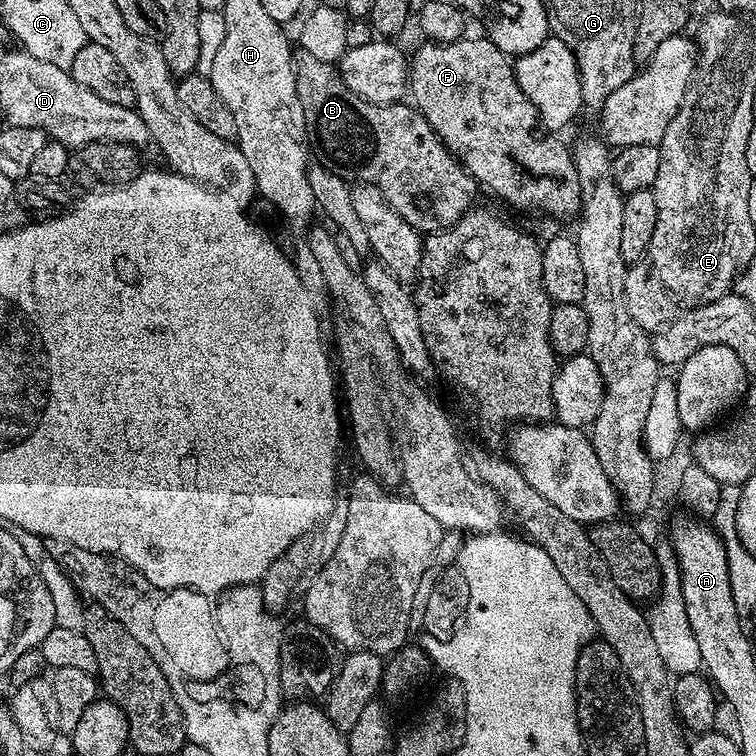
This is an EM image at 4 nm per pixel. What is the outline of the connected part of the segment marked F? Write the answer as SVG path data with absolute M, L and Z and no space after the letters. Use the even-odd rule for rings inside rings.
M487 38L468 39L449 44L424 42L416 53L411 53L408 70L411 103L424 115L426 122L438 130L440 139L476 179L477 185L484 187L485 184L494 195L516 208L533 208L540 212L536 214L557 216L568 222L580 211L580 179L572 161L572 148L566 146L561 152L511 152L508 149L512 140L516 140L520 148L528 148L535 142L536 132L528 125L534 120L532 103L516 80L516 70L508 53Z

